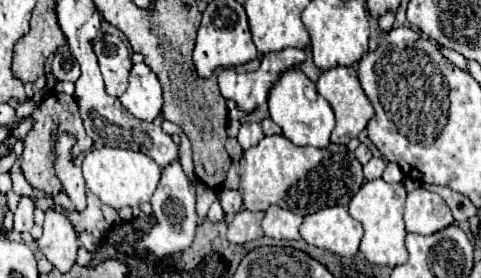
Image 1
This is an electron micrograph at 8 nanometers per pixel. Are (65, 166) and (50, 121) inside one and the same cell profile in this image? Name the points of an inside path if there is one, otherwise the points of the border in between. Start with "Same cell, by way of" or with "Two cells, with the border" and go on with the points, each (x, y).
Two cells, with the border (64, 192), (63, 184), (61, 183), (61, 180), (59, 179), (59, 177), (57, 177), (56, 174), (55, 163), (56, 138), (58, 134), (65, 133)

